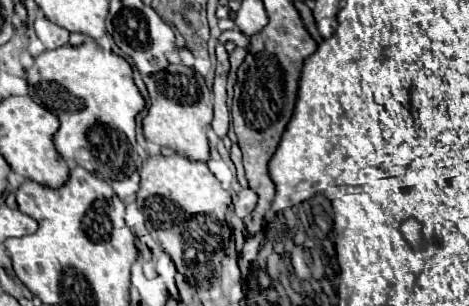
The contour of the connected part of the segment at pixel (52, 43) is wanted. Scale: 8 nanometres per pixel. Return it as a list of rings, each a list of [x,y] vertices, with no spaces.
[[[39,16],[39,18],[35,20],[35,32],[37,32],[39,40],[45,44],[47,50],[65,46],[67,40],[69,40],[69,32],[67,32],[65,28],[53,24],[53,22],[47,20],[45,16]]]

